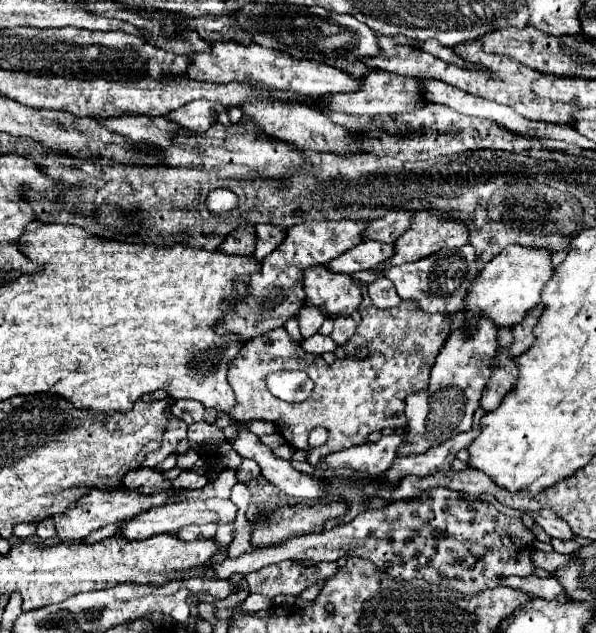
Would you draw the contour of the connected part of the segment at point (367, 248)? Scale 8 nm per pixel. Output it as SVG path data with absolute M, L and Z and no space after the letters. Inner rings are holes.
M365 241L361 247L349 249L345 255L339 255L329 263L329 269L333 273L357 273L363 269L375 269L377 265L391 259L395 253L393 245L381 243L381 241Z

